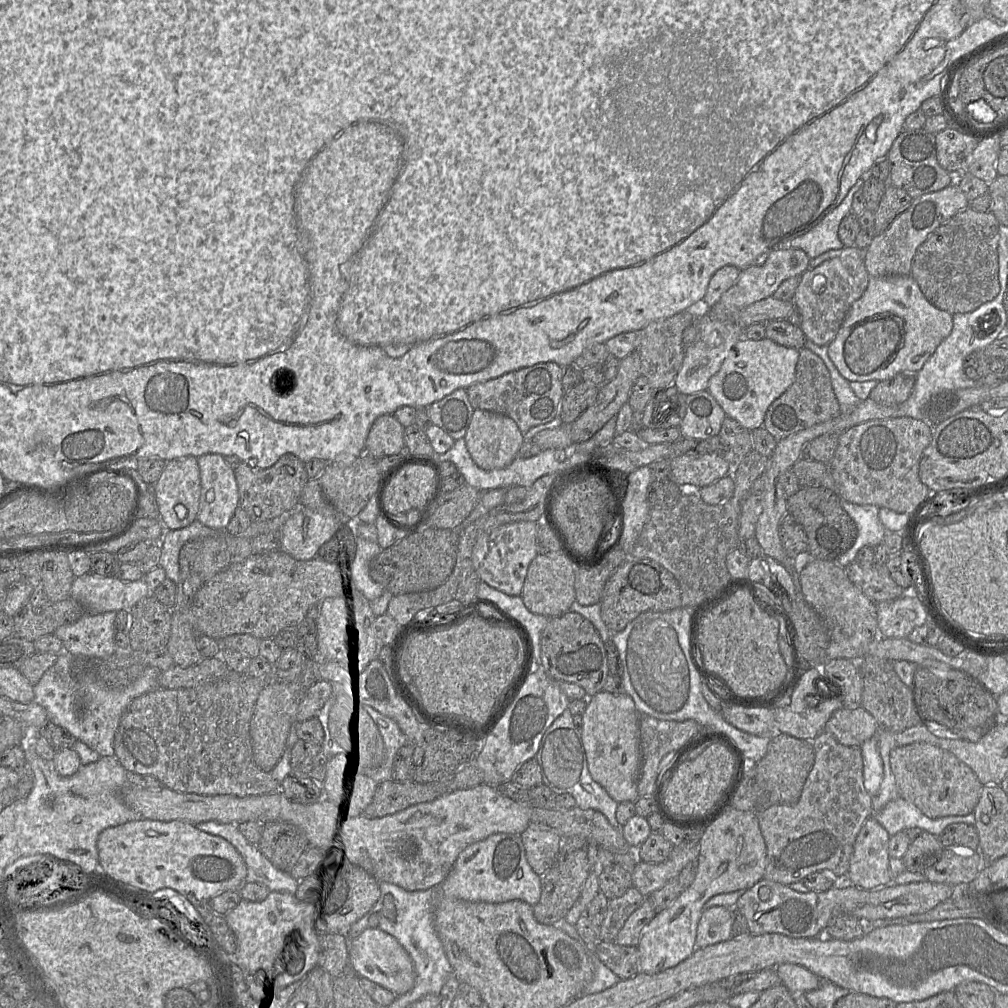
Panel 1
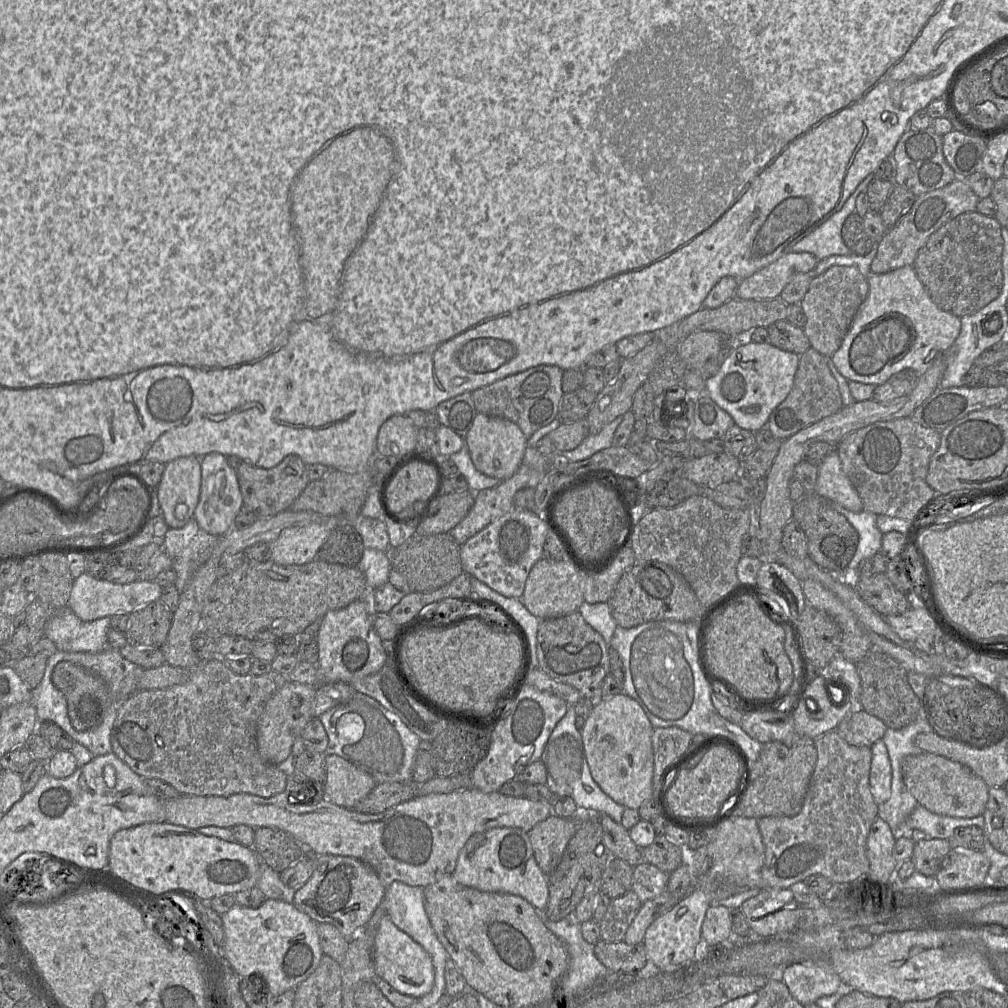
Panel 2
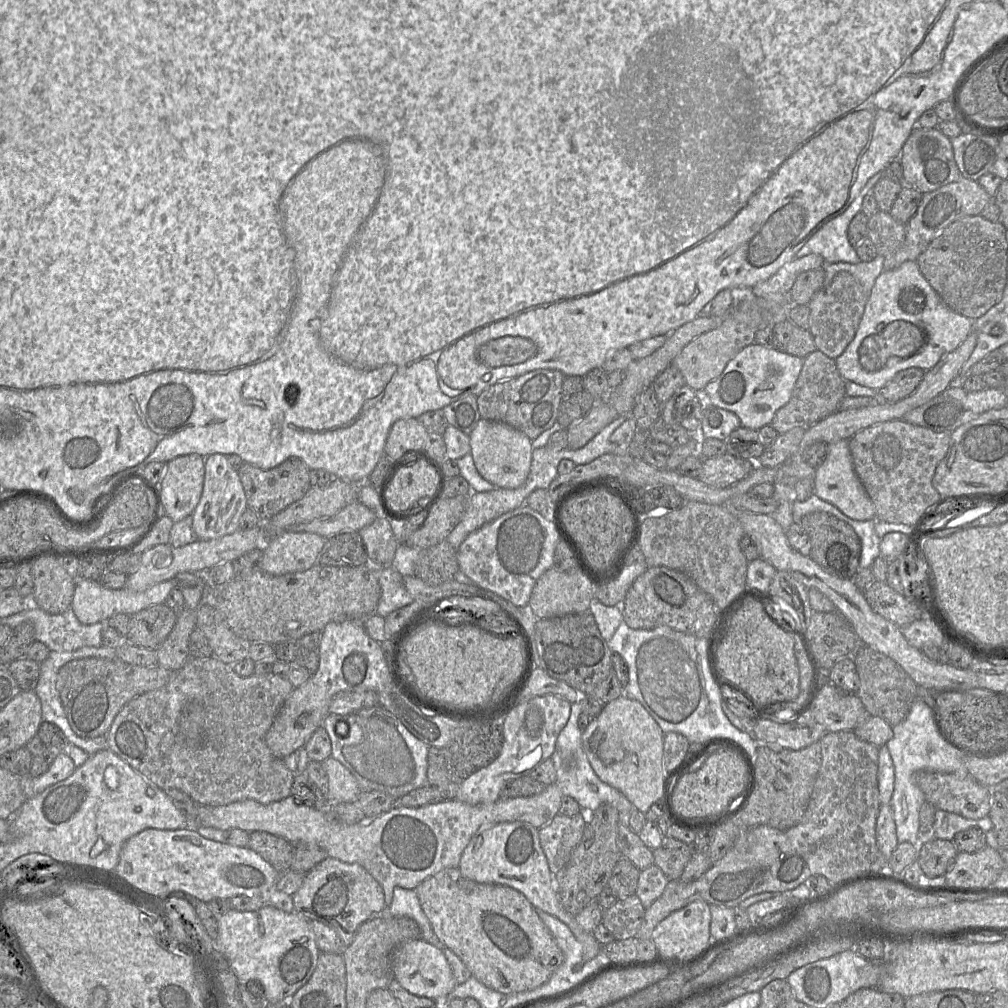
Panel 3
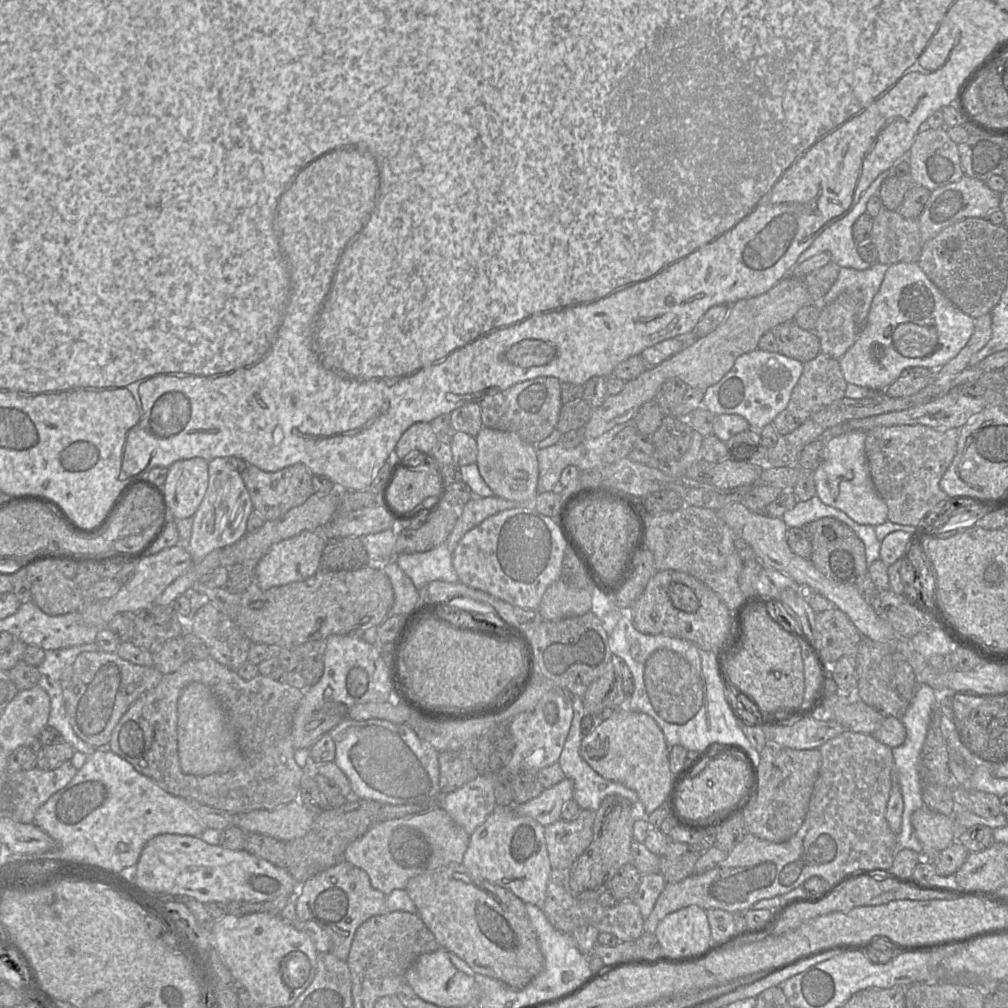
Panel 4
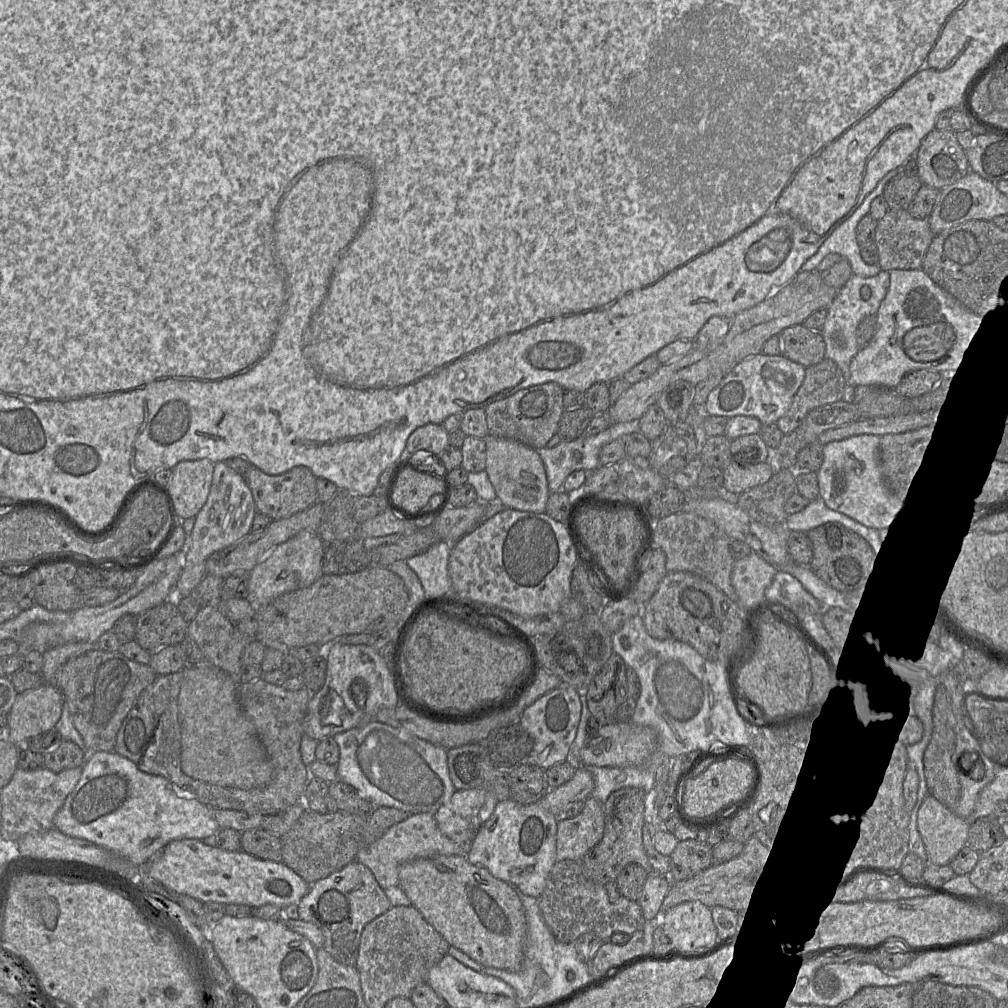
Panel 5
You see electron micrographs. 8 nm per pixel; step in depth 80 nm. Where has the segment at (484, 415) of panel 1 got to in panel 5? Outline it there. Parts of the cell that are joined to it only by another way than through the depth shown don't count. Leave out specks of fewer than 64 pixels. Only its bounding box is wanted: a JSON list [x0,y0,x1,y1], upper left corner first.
[483,434,550,513]

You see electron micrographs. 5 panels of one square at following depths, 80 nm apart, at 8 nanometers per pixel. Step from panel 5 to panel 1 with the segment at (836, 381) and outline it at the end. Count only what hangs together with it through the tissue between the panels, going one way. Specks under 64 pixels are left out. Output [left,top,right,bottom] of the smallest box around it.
[763,348,840,441]

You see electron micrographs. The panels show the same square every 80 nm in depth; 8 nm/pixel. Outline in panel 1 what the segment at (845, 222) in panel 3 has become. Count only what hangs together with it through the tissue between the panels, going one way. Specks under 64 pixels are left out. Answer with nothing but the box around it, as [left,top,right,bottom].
[780,171,873,259]

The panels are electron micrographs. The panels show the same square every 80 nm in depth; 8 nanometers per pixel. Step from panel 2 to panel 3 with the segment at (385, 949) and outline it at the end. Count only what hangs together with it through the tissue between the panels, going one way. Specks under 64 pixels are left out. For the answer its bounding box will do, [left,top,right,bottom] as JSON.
[391,939,457,1006]

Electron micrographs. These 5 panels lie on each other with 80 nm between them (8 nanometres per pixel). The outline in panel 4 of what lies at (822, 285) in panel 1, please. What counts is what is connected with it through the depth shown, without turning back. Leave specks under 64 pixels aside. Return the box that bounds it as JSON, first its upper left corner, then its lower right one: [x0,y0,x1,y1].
[814,293,858,360]

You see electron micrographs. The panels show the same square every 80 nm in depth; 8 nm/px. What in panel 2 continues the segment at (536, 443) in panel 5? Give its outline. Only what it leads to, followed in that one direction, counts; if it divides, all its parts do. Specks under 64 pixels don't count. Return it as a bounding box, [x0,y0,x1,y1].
[471,365,564,439]

